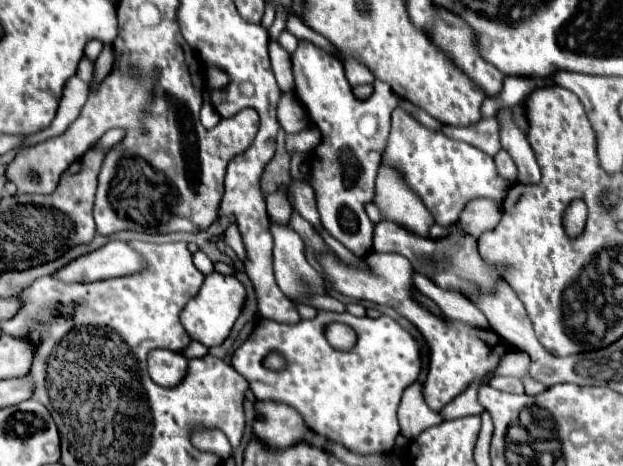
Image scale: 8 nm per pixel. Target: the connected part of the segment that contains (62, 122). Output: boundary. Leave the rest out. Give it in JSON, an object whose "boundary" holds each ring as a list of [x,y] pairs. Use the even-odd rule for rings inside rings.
{"boundary":[[[76,75],[70,77],[64,85],[64,93],[62,93],[62,101],[60,101],[60,107],[58,107],[58,113],[52,121],[50,127],[46,127],[44,131],[36,133],[36,135],[30,135],[25,138],[18,147],[29,147],[34,143],[40,143],[40,141],[46,141],[48,137],[54,137],[54,135],[60,135],[66,131],[66,127],[78,117],[80,109],[84,107],[88,99],[88,85],[84,81],[80,81]]]}

